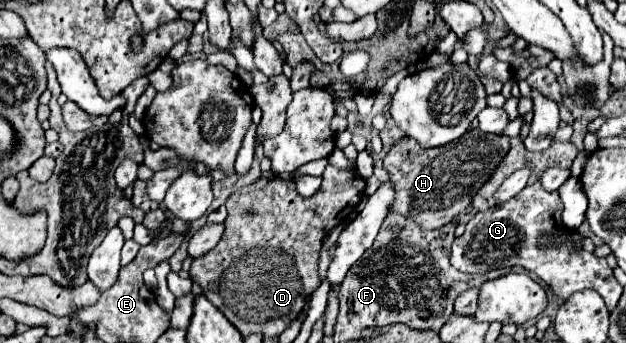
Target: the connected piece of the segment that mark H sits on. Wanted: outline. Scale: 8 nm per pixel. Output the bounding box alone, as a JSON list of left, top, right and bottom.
[383,129,509,229]

